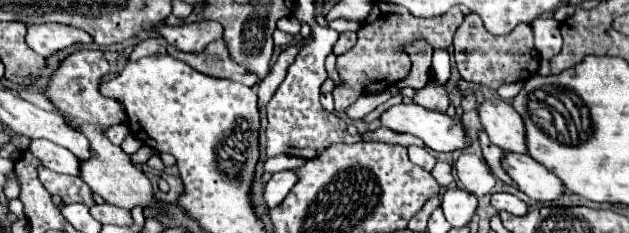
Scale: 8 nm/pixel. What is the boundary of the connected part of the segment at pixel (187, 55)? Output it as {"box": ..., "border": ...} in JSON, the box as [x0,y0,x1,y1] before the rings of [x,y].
{"box":[175,40,261,88],"border":[[[215,40],[203,52],[195,52],[195,54],[193,52],[181,52],[175,48],[175,58],[183,60],[191,68],[195,68],[197,72],[203,72],[211,78],[227,78],[233,82],[241,82],[249,88],[253,88],[261,82],[261,78],[253,70],[237,64],[231,58],[225,40]]]}

